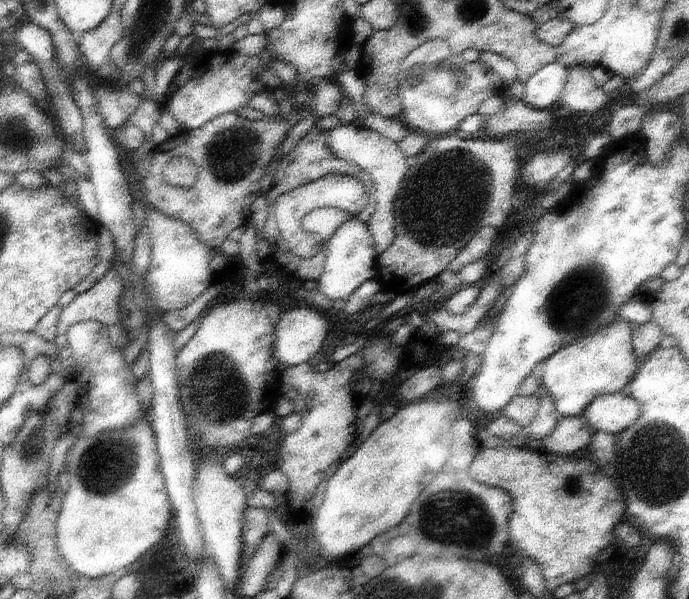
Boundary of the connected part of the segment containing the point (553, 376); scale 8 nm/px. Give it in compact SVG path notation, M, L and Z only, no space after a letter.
M617 318L607 328L599 330L597 334L577 340L555 352L547 362L541 364L541 388L551 396L555 410L563 418L583 416L585 408L597 398L607 394L617 394L627 390L631 380L639 370L639 360L633 350L631 340L633 326L627 318Z

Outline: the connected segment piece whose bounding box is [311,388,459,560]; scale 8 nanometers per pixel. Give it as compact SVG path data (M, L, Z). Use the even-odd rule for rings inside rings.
M443 388L437 392L439 400L421 398L421 402L401 406L329 478L323 504L315 520L311 520L317 556L325 560L347 560L369 546L375 536L391 532L409 516L415 498L433 482L435 474L451 456L451 424L459 416L457 396L449 396Z

